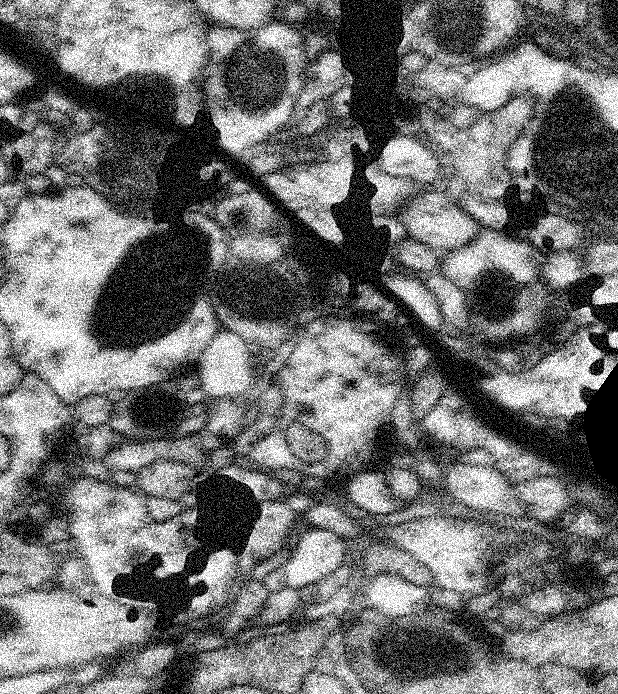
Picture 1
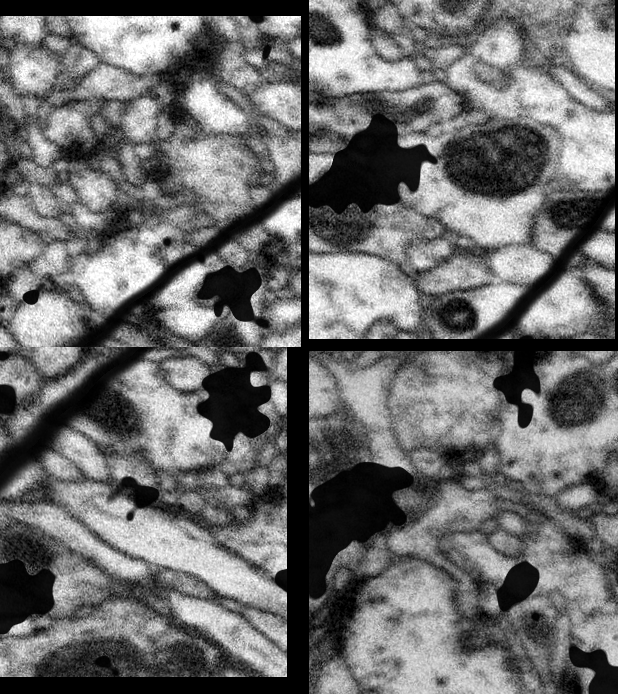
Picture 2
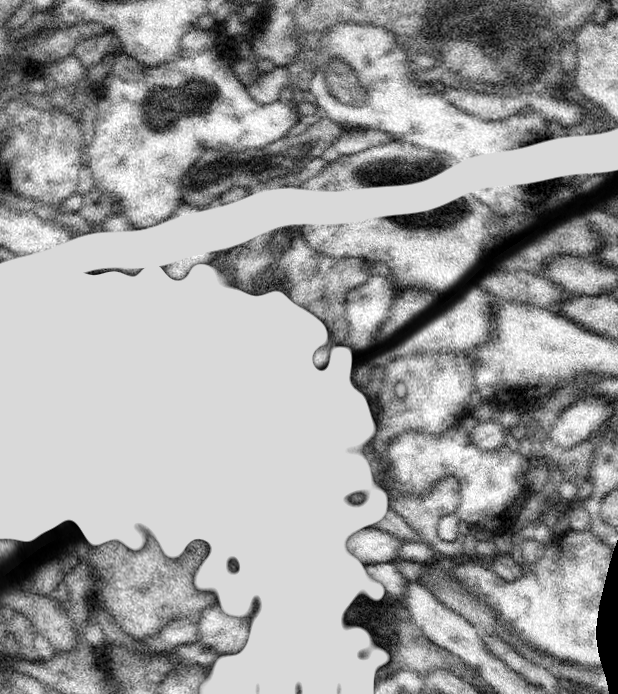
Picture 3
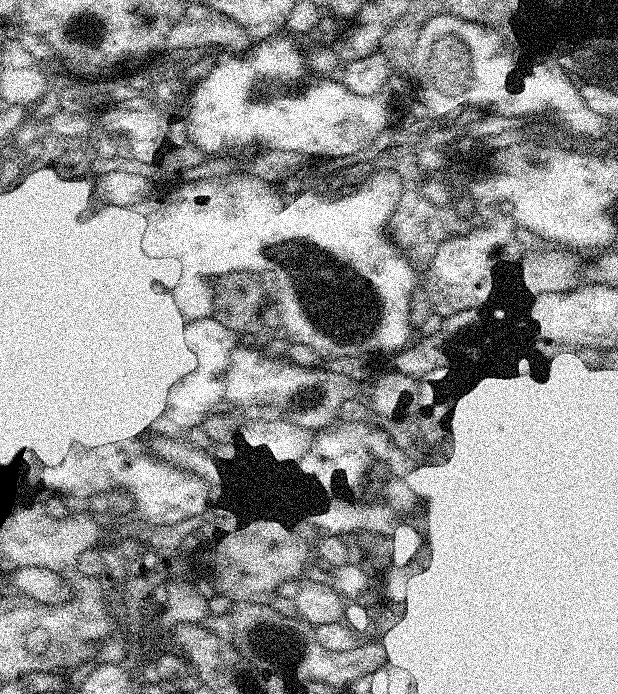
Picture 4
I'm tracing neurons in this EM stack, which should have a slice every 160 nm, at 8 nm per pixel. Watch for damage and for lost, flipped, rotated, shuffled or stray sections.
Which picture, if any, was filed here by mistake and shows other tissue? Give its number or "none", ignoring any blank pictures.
none

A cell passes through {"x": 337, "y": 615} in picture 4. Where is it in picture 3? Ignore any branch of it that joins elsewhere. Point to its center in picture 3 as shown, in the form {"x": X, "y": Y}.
{"x": 226, "y": 628}

